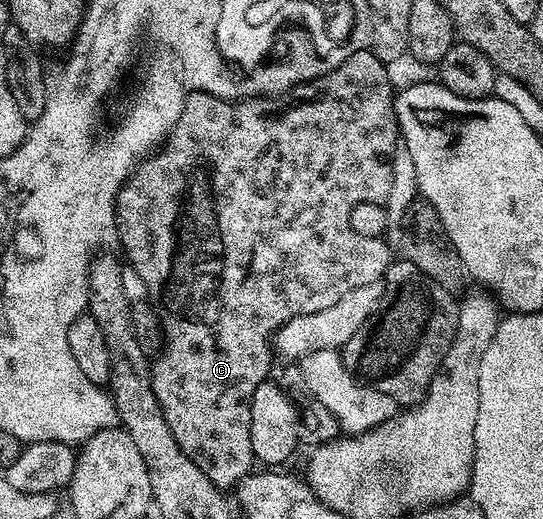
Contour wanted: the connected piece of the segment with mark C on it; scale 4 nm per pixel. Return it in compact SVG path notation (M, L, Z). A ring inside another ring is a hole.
M369 48L356 51L344 63L340 63L340 67L336 67L332 71L328 71L322 77L309 82L305 85L295 85L292 92L285 99L264 99L260 103L252 103L251 100L245 101L225 101L223 97L217 97L211 93L191 93L186 98L184 107L180 111L180 119L176 119L176 123L172 127L172 131L167 135L165 141L161 142L160 148L149 154L145 159L138 162L138 168L130 174L122 190L118 193L118 201L186 201L186 233L184 233L184 243L182 243L182 251L176 263L176 271L174 271L174 279L170 285L170 309L174 313L166 313L164 311L156 311L157 316L162 323L162 333L166 336L166 342L162 345L162 354L157 358L153 358L150 366L150 378L152 379L152 391L156 395L156 399L160 403L160 407L164 411L164 419L168 419L168 427L172 429L172 435L176 439L176 443L180 443L180 451L184 451L184 455L188 455L192 459L192 463L196 463L196 467L200 467L200 471L208 477L213 485L217 485L222 491L229 490L237 486L239 481L243 481L245 477L255 468L256 458L252 451L252 395L256 395L256 387L260 387L260 383L267 380L270 374L270 353L272 357L272 342L274 334L280 327L284 327L284 323L288 323L292 319L296 319L296 315L312 315L312 311L324 311L324 307L332 307L332 303L337 303L343 297L348 295L348 291L356 291L356 287L364 287L373 281L382 281L386 276L386 268L390 266L392 254L390 249L385 245L382 237L365 237L359 235L356 231L352 231L352 207L356 207L360 203L376 203L382 205L388 199L388 195L392 191L392 163L394 162L394 152L400 143L400 134L398 131L398 120L394 114L394 94L395 86L390 86L390 73L387 62L379 59L379 57Z

